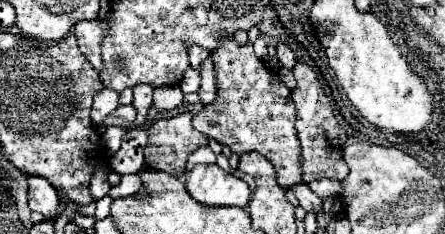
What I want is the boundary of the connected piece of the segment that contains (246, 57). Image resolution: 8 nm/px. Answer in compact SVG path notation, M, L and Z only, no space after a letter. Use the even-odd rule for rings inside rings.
M220 36L220 44L210 52L216 72L216 100L204 106L192 120L194 128L210 140L218 140L234 154L260 152L274 166L276 182L282 188L302 182L300 176L300 142L296 138L296 106L290 90L282 84L252 50L252 44L238 44L232 36Z

